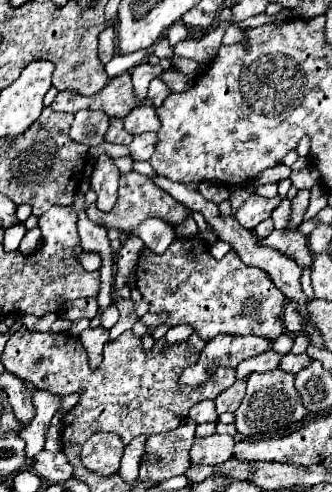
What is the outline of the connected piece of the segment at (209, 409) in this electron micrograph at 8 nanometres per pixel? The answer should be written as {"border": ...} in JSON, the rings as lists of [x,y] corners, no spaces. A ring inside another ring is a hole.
{"border":[[[204,400],[196,403],[190,413],[188,413],[188,419],[192,419],[194,423],[208,423],[208,421],[216,421],[218,415],[216,415],[216,409],[214,409],[213,400]]]}

